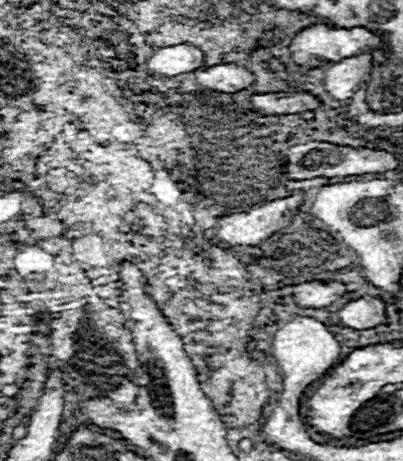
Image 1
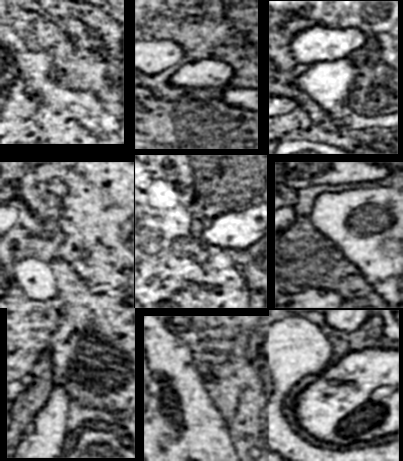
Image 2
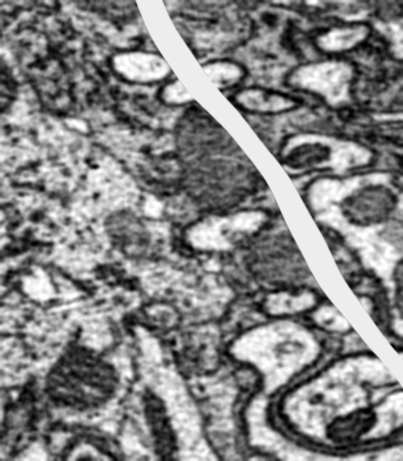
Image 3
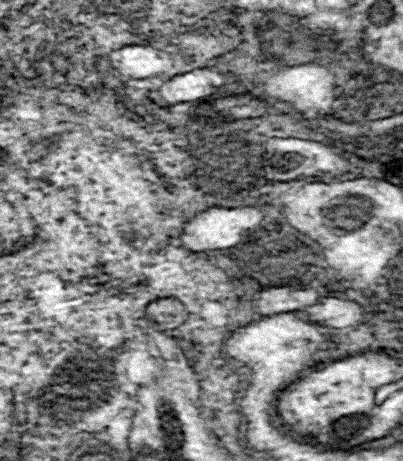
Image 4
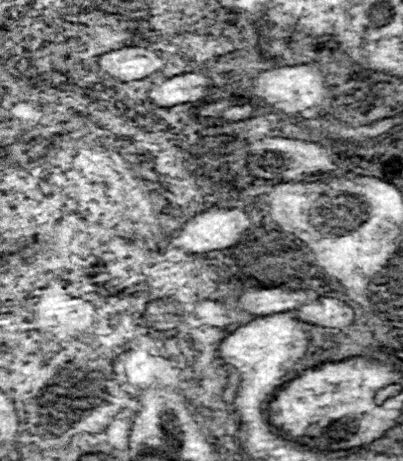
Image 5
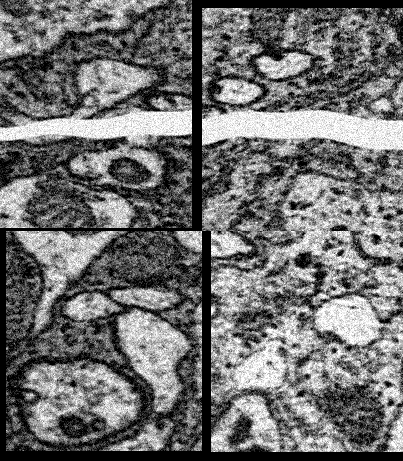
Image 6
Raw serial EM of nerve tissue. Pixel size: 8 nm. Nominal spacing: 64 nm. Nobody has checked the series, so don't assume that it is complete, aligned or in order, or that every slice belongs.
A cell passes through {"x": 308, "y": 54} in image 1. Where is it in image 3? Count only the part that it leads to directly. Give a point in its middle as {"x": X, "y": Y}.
{"x": 337, "y": 40}

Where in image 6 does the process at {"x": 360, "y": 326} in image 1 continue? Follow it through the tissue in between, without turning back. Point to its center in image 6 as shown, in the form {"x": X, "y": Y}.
{"x": 88, "y": 307}

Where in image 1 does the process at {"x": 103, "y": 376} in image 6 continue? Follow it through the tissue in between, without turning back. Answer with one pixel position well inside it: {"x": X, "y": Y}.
{"x": 349, "y": 406}

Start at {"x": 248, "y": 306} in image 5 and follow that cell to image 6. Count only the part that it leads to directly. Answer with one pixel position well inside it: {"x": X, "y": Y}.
{"x": 151, "y": 299}

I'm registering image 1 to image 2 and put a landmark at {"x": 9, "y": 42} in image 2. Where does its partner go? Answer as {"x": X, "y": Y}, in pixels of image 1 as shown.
{"x": 20, "y": 52}

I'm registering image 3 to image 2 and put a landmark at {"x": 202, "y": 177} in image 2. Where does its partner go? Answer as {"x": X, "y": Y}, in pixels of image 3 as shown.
{"x": 195, "y": 182}

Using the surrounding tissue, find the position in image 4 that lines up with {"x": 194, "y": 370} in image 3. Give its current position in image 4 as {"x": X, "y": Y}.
{"x": 203, "y": 365}

